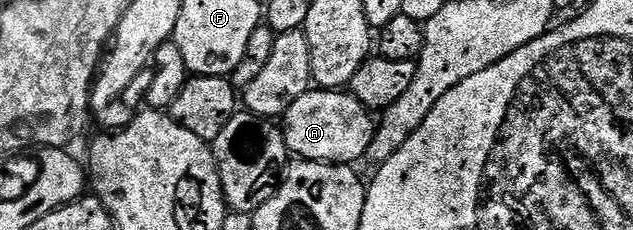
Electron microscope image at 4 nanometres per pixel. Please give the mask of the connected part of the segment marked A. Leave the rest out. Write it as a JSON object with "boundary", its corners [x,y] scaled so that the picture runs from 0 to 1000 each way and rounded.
{"boundary":[[[493,391],[476,409],[444,509],[453,657],[476,696],[559,717],[559,696],[578,683],[583,617],[592,596],[596,539],[586,504],[583,474],[548,391]]]}

